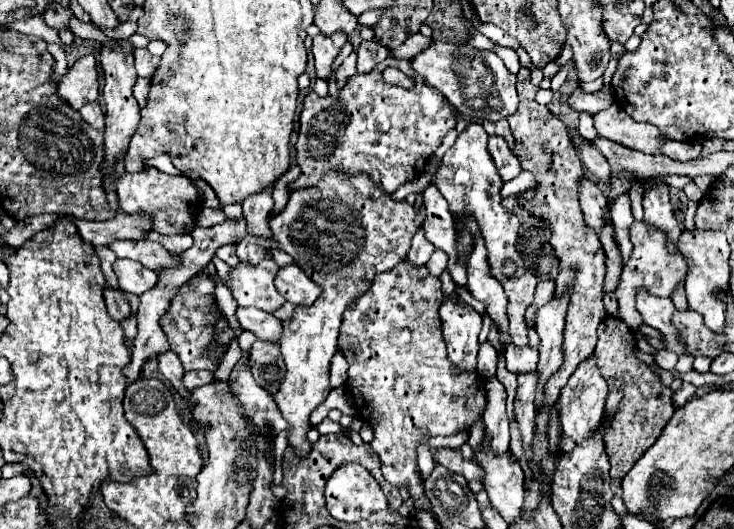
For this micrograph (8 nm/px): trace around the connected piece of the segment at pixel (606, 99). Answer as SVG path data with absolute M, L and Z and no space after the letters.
M604 86L598 94L584 94L584 92L576 90L576 92L572 92L570 98L568 98L568 106L570 106L572 110L576 110L578 114L588 112L590 116L598 114L600 110L610 108L612 102L614 102L612 92L610 92L610 88L606 88L606 86Z

